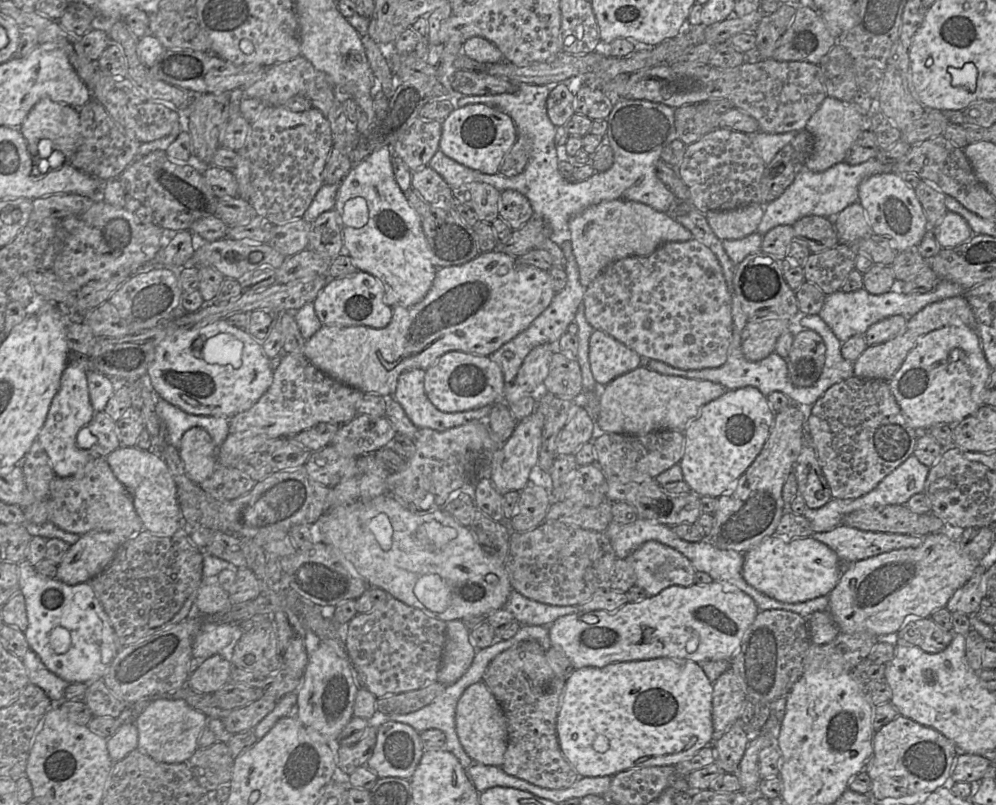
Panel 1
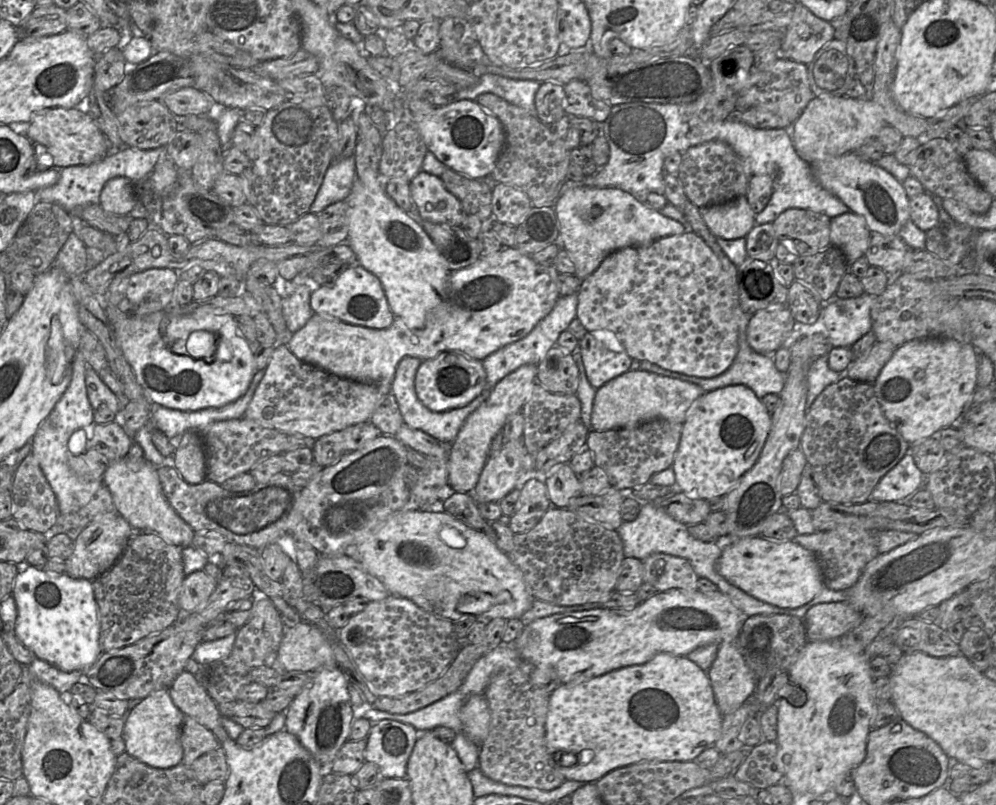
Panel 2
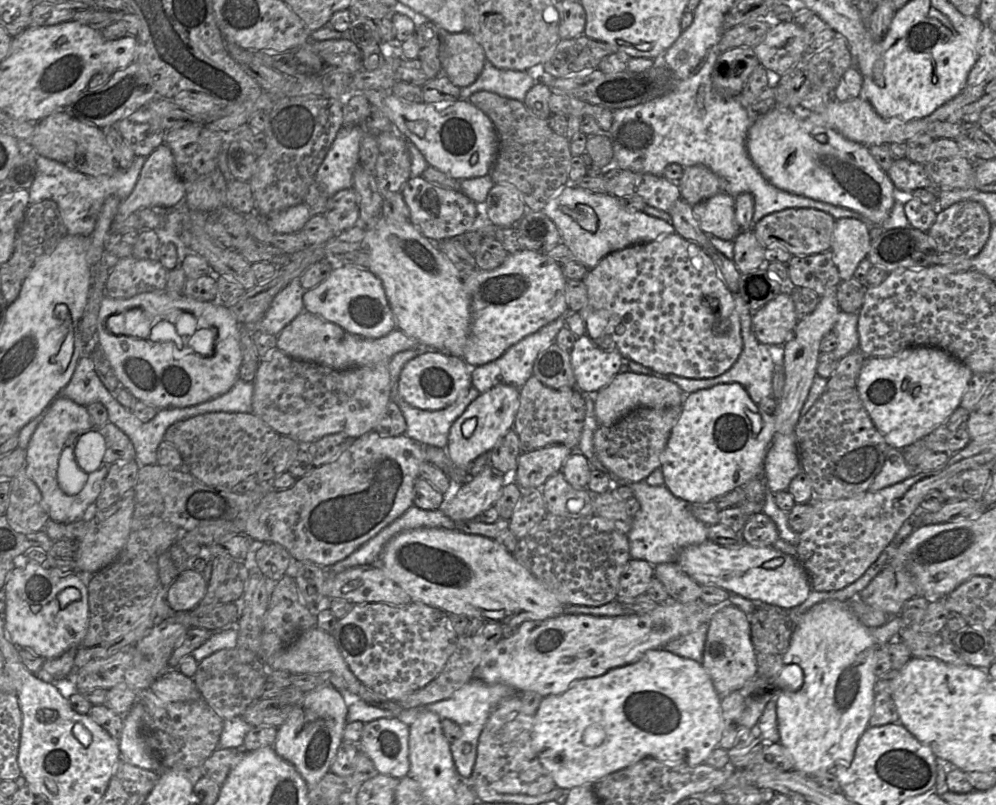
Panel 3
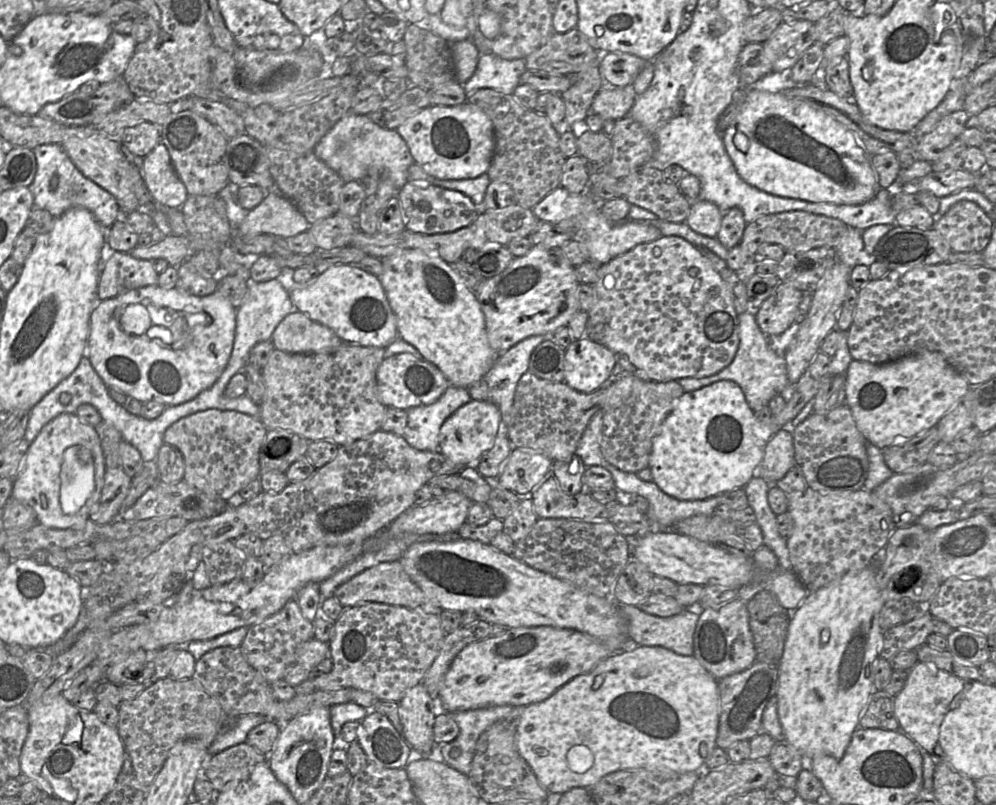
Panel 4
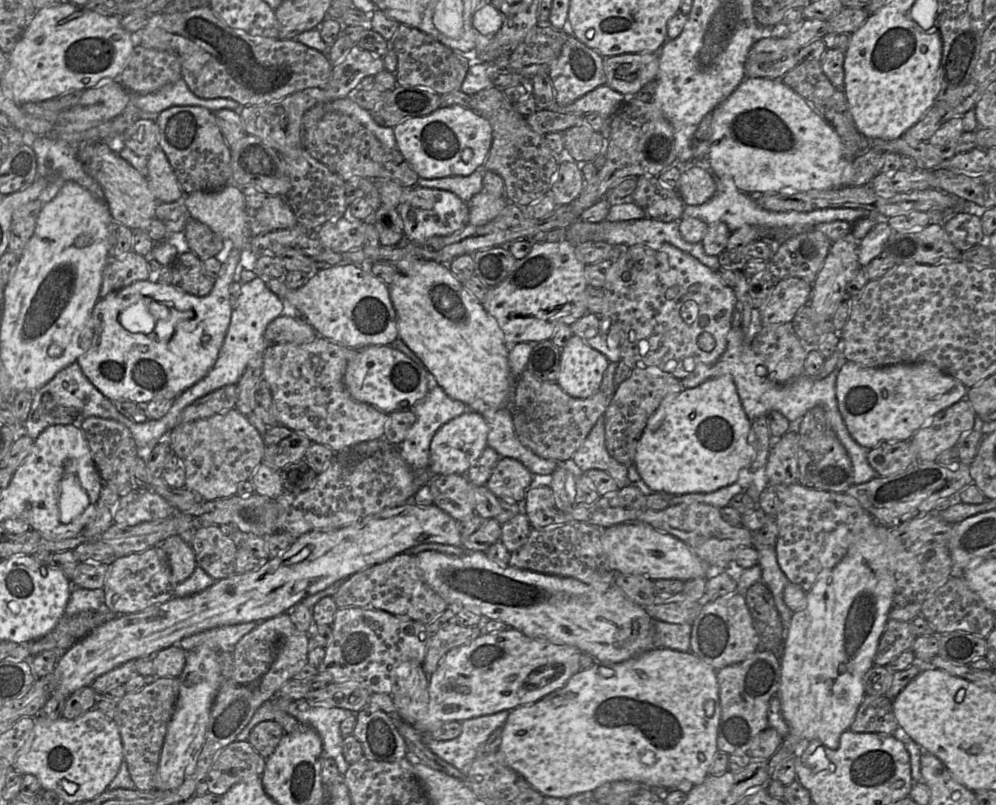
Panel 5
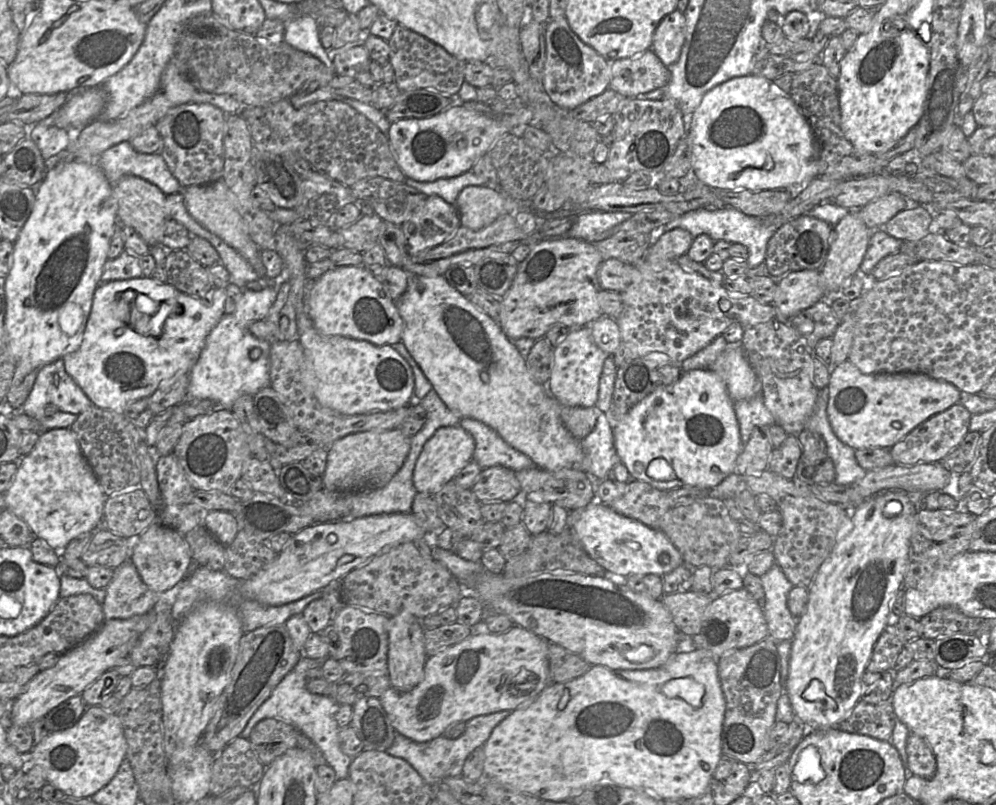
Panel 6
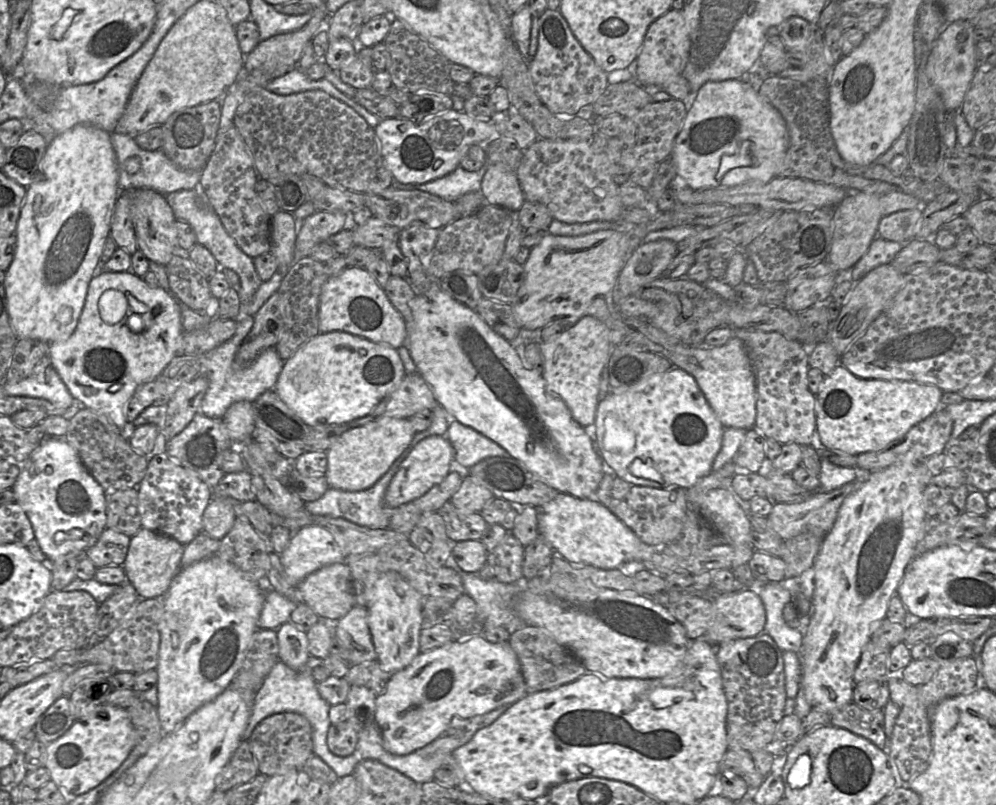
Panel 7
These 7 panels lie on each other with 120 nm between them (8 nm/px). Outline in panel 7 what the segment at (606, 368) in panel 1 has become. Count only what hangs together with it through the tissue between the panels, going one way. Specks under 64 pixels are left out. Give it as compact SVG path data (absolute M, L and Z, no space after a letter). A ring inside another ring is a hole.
M586 315L557 337L539 342L544 362L542 376L549 391L566 403L574 420L584 428L592 429L596 418L601 374L613 347L609 331L605 323Z

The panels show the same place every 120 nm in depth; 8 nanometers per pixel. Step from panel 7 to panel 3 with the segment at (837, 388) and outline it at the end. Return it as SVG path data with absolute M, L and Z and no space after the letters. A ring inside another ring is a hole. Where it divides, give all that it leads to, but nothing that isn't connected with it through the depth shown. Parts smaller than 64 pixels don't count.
M914 346L892 357L865 359L856 389L887 444L903 449L934 431L954 413L973 374L967 365L940 348Z

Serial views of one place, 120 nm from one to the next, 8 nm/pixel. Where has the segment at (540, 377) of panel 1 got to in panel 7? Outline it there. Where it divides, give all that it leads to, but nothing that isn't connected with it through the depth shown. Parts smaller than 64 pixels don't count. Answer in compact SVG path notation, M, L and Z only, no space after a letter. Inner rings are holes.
M430 436L419 442L403 460L385 493L386 504L394 509L426 494L454 469L454 450L446 436Z

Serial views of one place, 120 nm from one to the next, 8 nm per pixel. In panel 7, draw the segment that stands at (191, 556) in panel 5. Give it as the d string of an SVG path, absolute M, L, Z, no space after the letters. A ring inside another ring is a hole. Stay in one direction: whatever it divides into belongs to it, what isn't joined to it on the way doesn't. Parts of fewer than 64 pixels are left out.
M141 528L131 537L123 567L126 581L134 586L140 599L156 598L168 591L173 578L182 568L181 560L184 549L185 546L177 540L145 528Z

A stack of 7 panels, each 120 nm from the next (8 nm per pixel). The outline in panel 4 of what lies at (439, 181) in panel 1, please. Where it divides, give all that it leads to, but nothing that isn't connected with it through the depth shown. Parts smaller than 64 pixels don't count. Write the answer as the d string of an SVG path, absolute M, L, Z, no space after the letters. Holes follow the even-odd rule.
M407 181L398 191L405 229L422 234L454 232L470 225L478 216L475 204L465 194L439 187L427 181Z

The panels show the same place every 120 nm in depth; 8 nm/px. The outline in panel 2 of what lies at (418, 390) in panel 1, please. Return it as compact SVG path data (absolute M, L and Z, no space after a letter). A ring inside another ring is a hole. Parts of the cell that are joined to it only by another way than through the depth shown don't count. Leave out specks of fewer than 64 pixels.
M404 357L400 360L391 383L391 393L398 404L399 411L403 418L403 423L410 428L426 433L441 444L451 444L455 440L468 416L489 397L491 388L485 387L474 400L464 407L444 412L432 412L419 401L414 388L415 375L422 361L423 360L417 357Z

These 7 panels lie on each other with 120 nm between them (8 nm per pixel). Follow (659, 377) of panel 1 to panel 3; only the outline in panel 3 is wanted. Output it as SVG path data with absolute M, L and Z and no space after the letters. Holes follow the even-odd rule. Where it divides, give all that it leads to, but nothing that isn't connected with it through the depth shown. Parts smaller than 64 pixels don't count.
M631 371L618 373L606 387L595 394L595 416L599 426L611 426L639 407L661 409L671 406L682 406L686 395L677 384L667 379Z

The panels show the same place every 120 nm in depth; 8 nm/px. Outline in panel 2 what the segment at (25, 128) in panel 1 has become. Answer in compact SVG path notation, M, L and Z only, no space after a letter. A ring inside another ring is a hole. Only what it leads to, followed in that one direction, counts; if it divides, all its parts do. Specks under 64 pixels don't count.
M83 105L75 108L46 108L36 113L29 122L26 137L34 144L45 147L56 169L92 164L110 152L109 142Z

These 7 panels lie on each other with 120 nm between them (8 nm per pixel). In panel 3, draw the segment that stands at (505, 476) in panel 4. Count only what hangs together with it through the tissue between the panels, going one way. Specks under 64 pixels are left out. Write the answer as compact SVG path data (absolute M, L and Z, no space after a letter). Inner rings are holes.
M553 444L540 449L536 449L529 452L522 452L517 460L516 467L516 484L522 490L522 495L524 490L541 488L544 483L554 474L562 471L562 467L564 465L565 460L568 458L570 454L572 454L573 450L562 445L562 444Z

